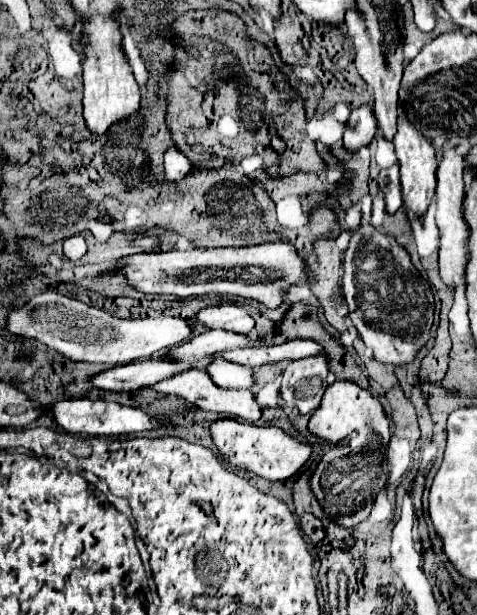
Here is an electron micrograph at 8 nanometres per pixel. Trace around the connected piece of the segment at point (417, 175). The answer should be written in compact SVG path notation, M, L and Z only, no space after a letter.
M399 114L397 118L397 134L393 136L393 146L395 146L395 154L399 160L399 168L401 168L401 186L403 186L403 200L407 210L413 210L419 218L425 216L429 200L435 192L435 170L437 170L437 158L435 158L435 150L431 146L431 140L427 140L409 120L405 114Z

